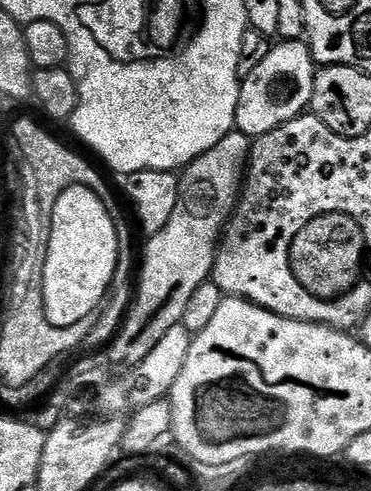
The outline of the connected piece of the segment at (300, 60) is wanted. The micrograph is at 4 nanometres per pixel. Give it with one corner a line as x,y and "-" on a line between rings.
283,40
267,47
264,59
256,65
256,70
249,72
240,80
240,98
236,110
236,128
246,136
257,138
276,130
276,126
284,126
284,122
292,122
292,118
303,115
310,107
312,86
316,65
310,52
309,43
302,40

